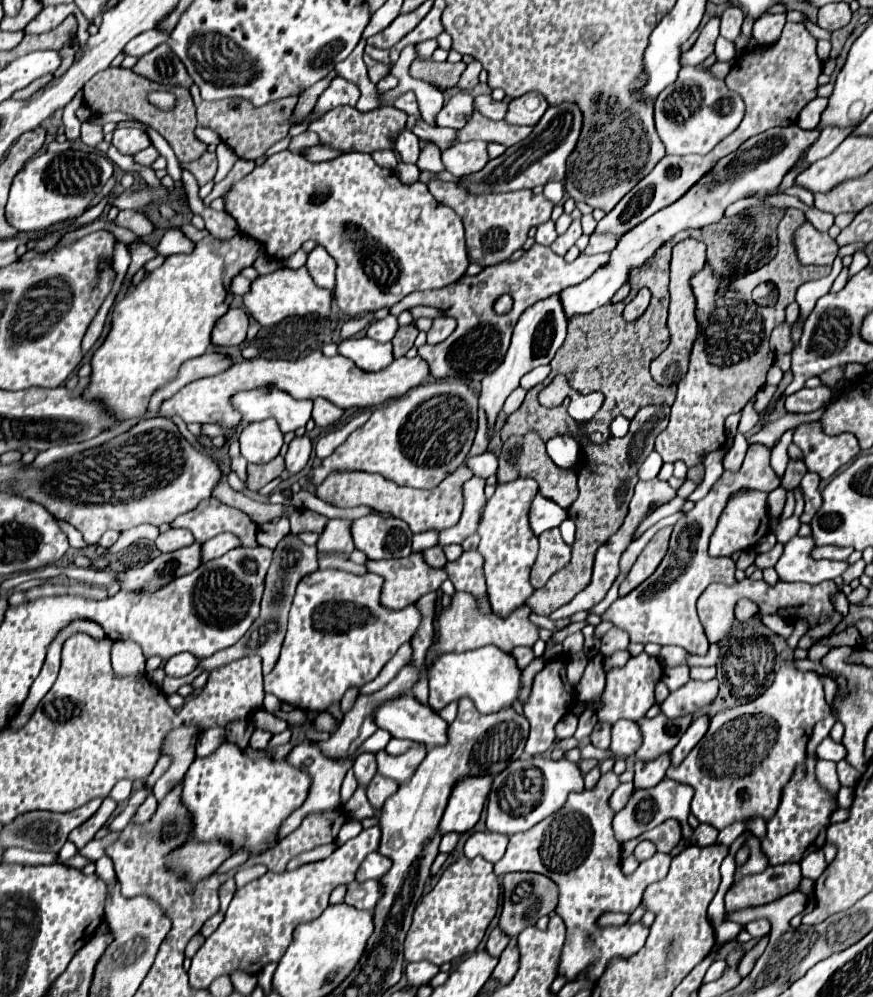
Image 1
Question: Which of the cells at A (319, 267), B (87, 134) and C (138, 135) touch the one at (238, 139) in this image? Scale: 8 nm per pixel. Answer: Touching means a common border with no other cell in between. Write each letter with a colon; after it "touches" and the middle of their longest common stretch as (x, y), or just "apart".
A: apart
B: apart
C: apart

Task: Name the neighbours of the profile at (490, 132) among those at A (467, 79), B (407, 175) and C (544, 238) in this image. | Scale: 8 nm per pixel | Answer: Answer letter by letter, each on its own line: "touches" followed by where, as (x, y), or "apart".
A: apart
B: apart
C: apart

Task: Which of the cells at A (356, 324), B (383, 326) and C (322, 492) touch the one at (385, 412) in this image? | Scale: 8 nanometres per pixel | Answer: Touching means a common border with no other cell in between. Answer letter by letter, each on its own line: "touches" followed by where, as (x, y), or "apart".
A: apart
B: apart
C: touches (391, 480)

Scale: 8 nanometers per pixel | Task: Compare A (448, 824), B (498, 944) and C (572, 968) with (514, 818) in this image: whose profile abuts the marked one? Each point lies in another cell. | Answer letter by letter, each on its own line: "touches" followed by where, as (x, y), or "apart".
A: touches (490, 788)
B: apart
C: touches (550, 815)

